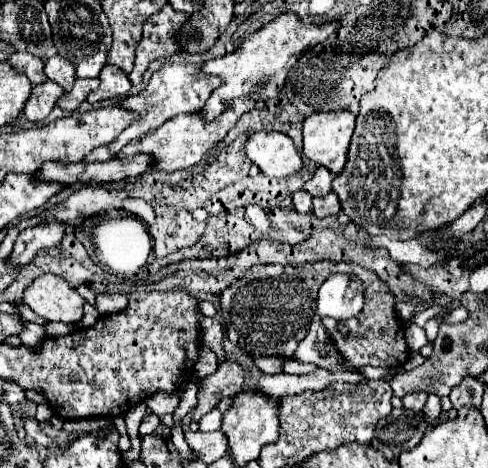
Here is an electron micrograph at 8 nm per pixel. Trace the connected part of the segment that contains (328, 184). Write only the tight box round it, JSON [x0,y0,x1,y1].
[304,166,334,196]

